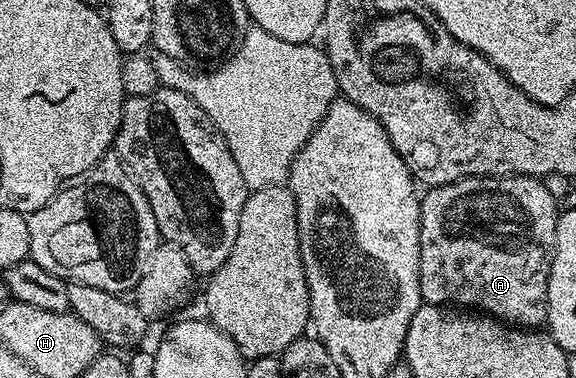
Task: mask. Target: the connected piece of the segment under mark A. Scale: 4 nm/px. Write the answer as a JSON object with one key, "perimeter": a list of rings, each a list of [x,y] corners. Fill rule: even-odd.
{"perimeter":[[[464,177],[461,181],[452,181],[450,185],[435,185],[428,190],[429,194],[421,197],[421,254],[419,255],[419,287],[421,299],[426,305],[445,305],[452,303],[457,307],[468,307],[473,311],[495,317],[514,327],[541,327],[546,324],[547,282],[549,268],[553,262],[553,248],[557,234],[557,215],[559,201],[547,191],[544,180],[535,177]]]}

